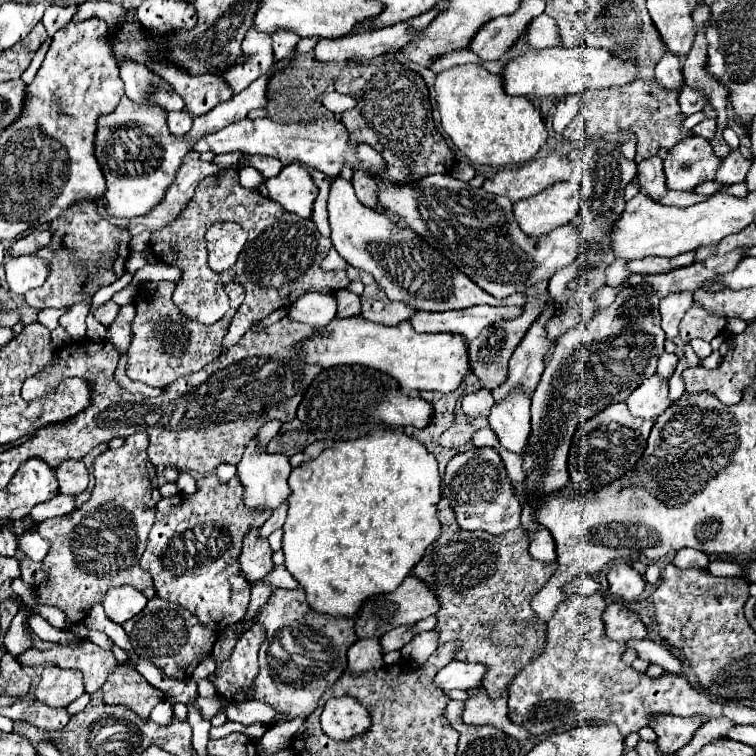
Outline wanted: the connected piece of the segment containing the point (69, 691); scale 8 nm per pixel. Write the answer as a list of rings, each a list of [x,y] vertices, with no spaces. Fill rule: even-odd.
[[[48,666],[42,672],[40,684],[34,688],[36,700],[48,704],[48,706],[68,706],[76,698],[84,694],[84,680],[82,674],[74,668],[64,670],[58,666]]]

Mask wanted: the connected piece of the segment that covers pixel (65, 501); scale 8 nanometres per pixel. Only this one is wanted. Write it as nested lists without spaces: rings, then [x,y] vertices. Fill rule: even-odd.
[[[58,494],[58,496],[54,496],[52,500],[38,504],[32,512],[26,514],[26,518],[30,518],[30,522],[32,522],[34,526],[38,526],[40,522],[44,522],[44,520],[48,520],[48,518],[70,514],[70,512],[74,510],[74,500],[76,500],[74,496]]]

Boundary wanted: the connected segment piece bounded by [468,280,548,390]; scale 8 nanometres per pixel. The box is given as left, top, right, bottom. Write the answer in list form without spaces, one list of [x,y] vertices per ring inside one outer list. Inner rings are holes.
[[[542,280],[542,284],[534,284],[534,288],[530,288],[530,292],[526,294],[526,304],[520,316],[516,316],[514,320],[500,320],[498,324],[490,324],[490,328],[484,328],[472,342],[470,342],[470,366],[472,372],[478,376],[478,380],[482,382],[482,386],[486,386],[488,390],[496,390],[500,384],[504,384],[506,376],[508,376],[508,360],[514,352],[514,348],[520,344],[522,336],[526,334],[526,330],[530,328],[530,324],[534,324],[534,320],[540,316],[542,306],[546,306],[548,302],[548,282]]]

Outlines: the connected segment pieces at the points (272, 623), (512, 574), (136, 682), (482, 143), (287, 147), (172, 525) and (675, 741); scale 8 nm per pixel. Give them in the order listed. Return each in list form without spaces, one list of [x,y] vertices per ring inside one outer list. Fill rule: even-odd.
[[[276,590],[272,594],[272,598],[268,600],[268,604],[260,610],[260,614],[256,616],[254,622],[250,622],[248,626],[252,624],[262,624],[266,630],[266,640],[259,650],[258,662],[259,662],[259,674],[254,682],[254,690],[250,692],[250,696],[254,700],[264,700],[266,704],[274,706],[276,710],[280,712],[286,712],[292,718],[296,716],[308,716],[314,712],[322,692],[326,688],[330,688],[346,670],[346,650],[358,640],[356,634],[354,634],[354,620],[344,620],[344,618],[328,618],[328,616],[322,616],[322,614],[316,614],[314,610],[310,610],[308,602],[306,602],[306,596],[300,590]],[[280,634],[280,676],[272,676],[270,673],[270,667],[268,664],[268,648],[270,642]]]
[[[452,508],[440,510],[438,520],[442,522],[442,534],[426,550],[412,574],[418,576],[432,592],[436,592],[438,600],[442,602],[436,626],[440,632],[440,644],[448,640],[462,640],[462,648],[456,658],[469,663],[484,662],[488,666],[488,674],[484,678],[486,692],[490,698],[498,698],[500,694],[508,692],[510,680],[514,680],[514,676],[518,676],[518,672],[522,672],[530,660],[544,652],[540,646],[540,636],[542,632],[546,636],[546,622],[534,616],[530,600],[556,572],[556,564],[544,564],[530,558],[528,536],[520,528],[498,536],[488,532],[468,532],[458,526]],[[502,620],[516,622],[504,624]],[[522,635],[527,639],[525,645]]]
[[[130,662],[130,666],[116,666],[102,686],[102,694],[106,704],[124,704],[132,712],[138,712],[142,720],[148,720],[150,710],[164,700],[164,694],[134,670],[134,662]]]
[[[462,64],[452,66],[436,74],[434,82],[438,110],[442,118],[442,128],[450,136],[450,140],[458,146],[458,150],[472,162],[472,164],[488,164],[488,166],[508,166],[508,164],[522,164],[532,160],[542,144],[546,142],[546,126],[540,116],[540,110],[524,96],[510,96],[504,90],[502,76],[490,74],[480,64]]]
[[[322,114],[312,122],[306,124],[278,124],[270,118],[258,118],[258,120],[240,120],[234,122],[218,132],[212,132],[204,138],[198,138],[194,144],[196,152],[206,152],[212,150],[214,154],[226,154],[226,152],[244,152],[244,154],[266,154],[272,158],[278,158],[284,166],[292,162],[302,162],[308,164],[322,174],[334,178],[340,174],[342,164],[348,164],[352,168],[360,168],[368,174],[378,174],[384,170],[384,160],[374,148],[368,144],[360,146],[350,146],[348,144],[348,132],[342,126],[342,122],[336,116]]]
[[[202,476],[196,482],[194,494],[178,492],[172,498],[162,498],[156,504],[156,522],[148,536],[148,548],[140,560],[144,570],[150,570],[154,578],[156,594],[162,600],[176,602],[190,610],[206,628],[228,628],[240,622],[250,602],[250,582],[240,574],[238,556],[242,552],[242,538],[250,528],[262,526],[270,518],[270,512],[250,512],[242,504],[242,482],[234,476],[230,482],[220,482],[218,476]]]
[[[658,714],[652,716],[650,728],[654,728],[654,732],[658,734],[658,748],[662,750],[662,754],[674,754],[692,740],[702,722],[706,722],[706,718],[702,716],[678,718],[672,714]]]

